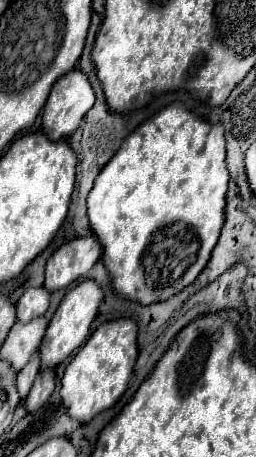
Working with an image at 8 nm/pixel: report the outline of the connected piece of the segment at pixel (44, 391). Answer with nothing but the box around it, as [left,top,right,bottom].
[25,369,55,411]

